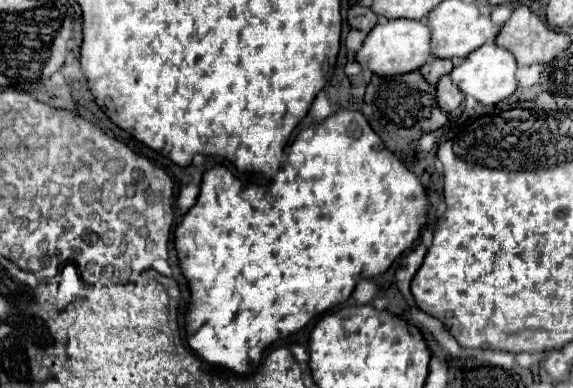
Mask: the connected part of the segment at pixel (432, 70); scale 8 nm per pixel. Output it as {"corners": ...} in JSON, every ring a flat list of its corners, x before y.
{"corners":[[434,58,430,64,426,62,418,72,426,78,428,84,436,84,440,76,444,74,450,74,454,68,454,62,452,60,440,60,440,58]]}

